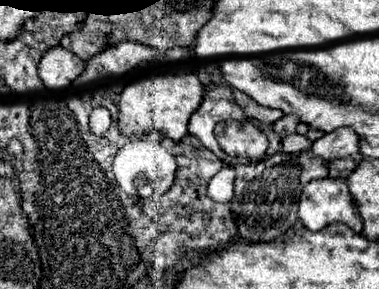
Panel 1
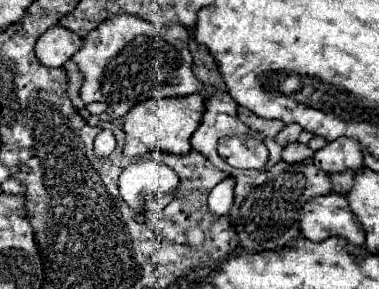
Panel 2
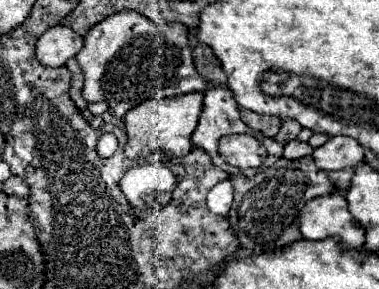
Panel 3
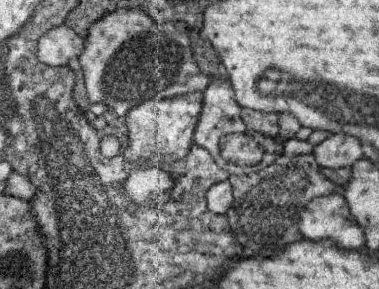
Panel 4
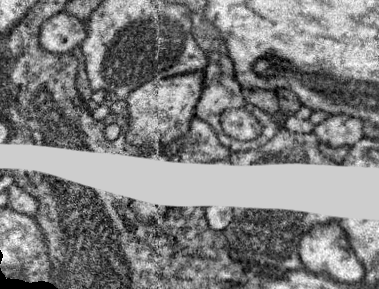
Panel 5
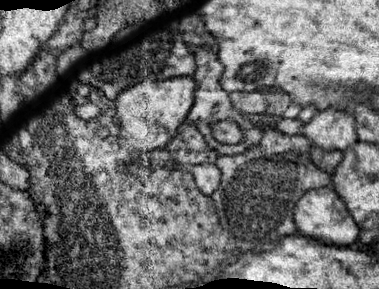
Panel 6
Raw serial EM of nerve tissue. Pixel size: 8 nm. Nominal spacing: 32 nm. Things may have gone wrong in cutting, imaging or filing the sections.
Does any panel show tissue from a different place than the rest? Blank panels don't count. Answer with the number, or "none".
none

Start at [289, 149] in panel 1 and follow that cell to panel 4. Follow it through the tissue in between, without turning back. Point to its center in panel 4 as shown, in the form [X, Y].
[293, 147]

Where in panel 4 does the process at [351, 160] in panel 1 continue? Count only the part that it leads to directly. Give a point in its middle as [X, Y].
[341, 176]

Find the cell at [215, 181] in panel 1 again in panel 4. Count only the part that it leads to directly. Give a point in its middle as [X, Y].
[220, 196]

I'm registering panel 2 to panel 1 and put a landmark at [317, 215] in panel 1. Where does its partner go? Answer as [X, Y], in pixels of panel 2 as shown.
[319, 228]

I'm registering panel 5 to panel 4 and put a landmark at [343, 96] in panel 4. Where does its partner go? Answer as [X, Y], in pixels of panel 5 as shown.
[343, 84]

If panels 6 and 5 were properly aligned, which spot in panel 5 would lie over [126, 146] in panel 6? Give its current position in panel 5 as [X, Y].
[138, 142]

